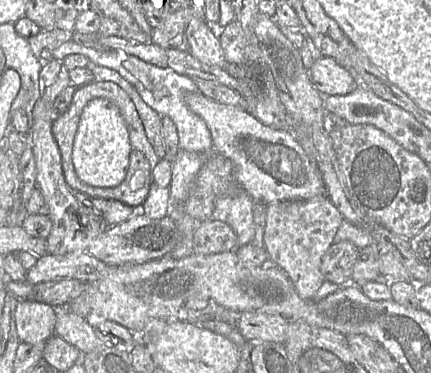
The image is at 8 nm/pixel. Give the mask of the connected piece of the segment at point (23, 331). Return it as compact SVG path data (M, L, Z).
M18 299L16 329L21 342L44 346L55 335L57 308L29 299Z

